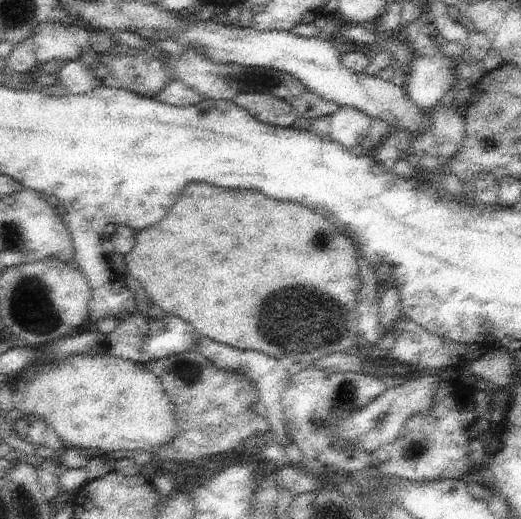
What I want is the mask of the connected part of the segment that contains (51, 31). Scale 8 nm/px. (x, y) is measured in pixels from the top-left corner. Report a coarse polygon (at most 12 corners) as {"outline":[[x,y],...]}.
{"outline":[[44,23],[33,40],[35,70],[75,61],[90,48],[91,30]]}

